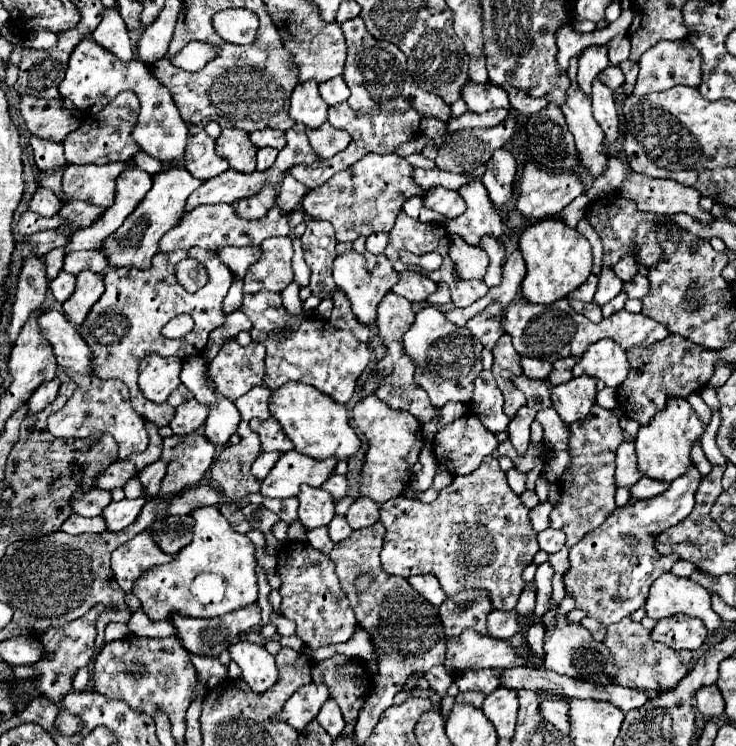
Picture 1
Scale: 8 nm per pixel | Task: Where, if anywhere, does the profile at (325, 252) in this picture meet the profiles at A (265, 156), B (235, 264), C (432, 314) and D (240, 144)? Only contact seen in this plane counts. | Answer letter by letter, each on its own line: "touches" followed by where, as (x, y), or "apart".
A: apart
B: apart
C: apart
D: apart

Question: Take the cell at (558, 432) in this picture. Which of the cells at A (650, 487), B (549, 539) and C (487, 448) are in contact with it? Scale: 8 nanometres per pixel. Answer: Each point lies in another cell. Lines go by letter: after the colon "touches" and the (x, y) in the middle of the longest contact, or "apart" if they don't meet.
A: apart
B: apart
C: apart

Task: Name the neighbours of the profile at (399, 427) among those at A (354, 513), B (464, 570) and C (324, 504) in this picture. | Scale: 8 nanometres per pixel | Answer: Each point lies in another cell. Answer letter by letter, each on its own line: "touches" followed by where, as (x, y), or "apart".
A: touches (371, 498)
B: touches (391, 499)
C: apart

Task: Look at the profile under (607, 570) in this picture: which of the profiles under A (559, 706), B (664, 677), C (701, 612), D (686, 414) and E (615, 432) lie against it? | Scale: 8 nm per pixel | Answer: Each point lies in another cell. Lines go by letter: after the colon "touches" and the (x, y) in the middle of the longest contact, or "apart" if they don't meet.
A: apart
B: touches (617, 622)
C: touches (651, 585)
D: touches (681, 476)
E: touches (594, 528)

